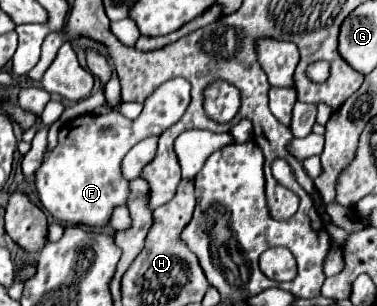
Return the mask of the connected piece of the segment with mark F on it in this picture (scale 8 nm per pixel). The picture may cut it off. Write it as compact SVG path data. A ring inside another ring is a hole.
M172 78L164 82L160 88L154 90L152 96L144 102L144 110L136 120L124 118L120 112L110 112L110 114L84 114L60 128L58 134L58 146L46 156L42 166L36 170L36 192L42 202L42 206L60 222L66 224L82 224L82 226L106 226L110 222L110 216L116 206L126 206L128 196L130 196L130 182L120 174L120 164L122 158L130 152L134 144L140 140L152 136L152 134L162 134L168 126L176 124L182 114L186 112L186 106L191 100L190 83L184 78ZM108 126L104 132L102 128Z

